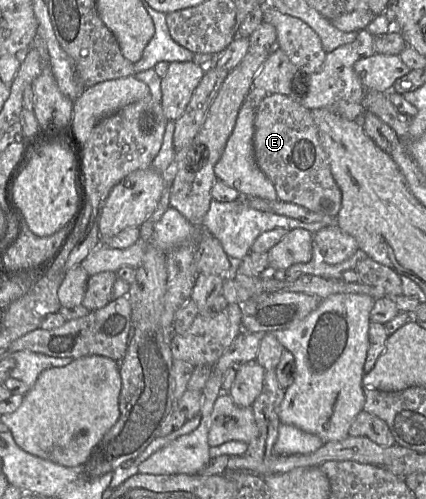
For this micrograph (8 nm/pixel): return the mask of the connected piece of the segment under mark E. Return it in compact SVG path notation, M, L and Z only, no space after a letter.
M266 95L256 109L253 144L257 165L273 183L277 200L302 206L312 213L337 216L342 193L332 176L309 109L290 96Z

